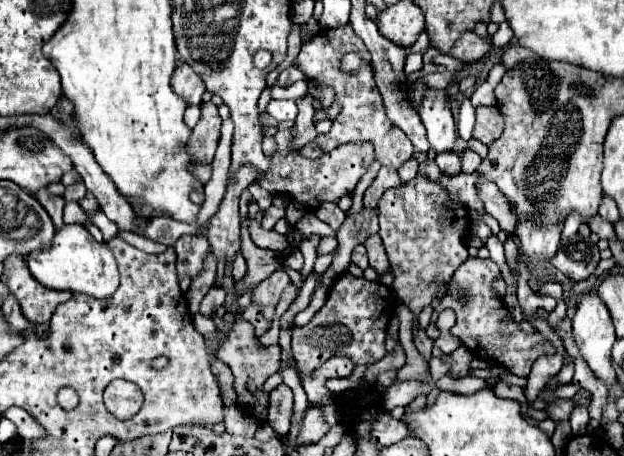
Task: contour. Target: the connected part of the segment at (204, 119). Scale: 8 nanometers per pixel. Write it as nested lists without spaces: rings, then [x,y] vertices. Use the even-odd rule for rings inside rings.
[[[202,103],[200,111],[202,111],[200,121],[192,129],[192,137],[188,141],[188,153],[190,153],[190,161],[208,165],[212,163],[214,153],[216,153],[222,119],[214,103]]]

